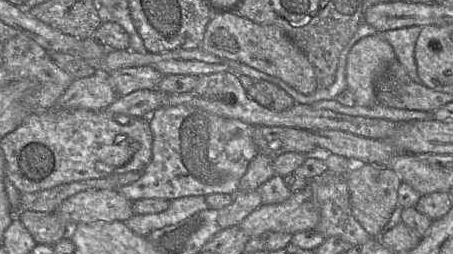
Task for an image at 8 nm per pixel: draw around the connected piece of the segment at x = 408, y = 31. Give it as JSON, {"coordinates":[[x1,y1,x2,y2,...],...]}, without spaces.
{"coordinates":[[410,26,400,29,386,30,378,35,385,39,394,49,396,59,404,66,413,81,421,83,415,60,415,44,424,26]]}

